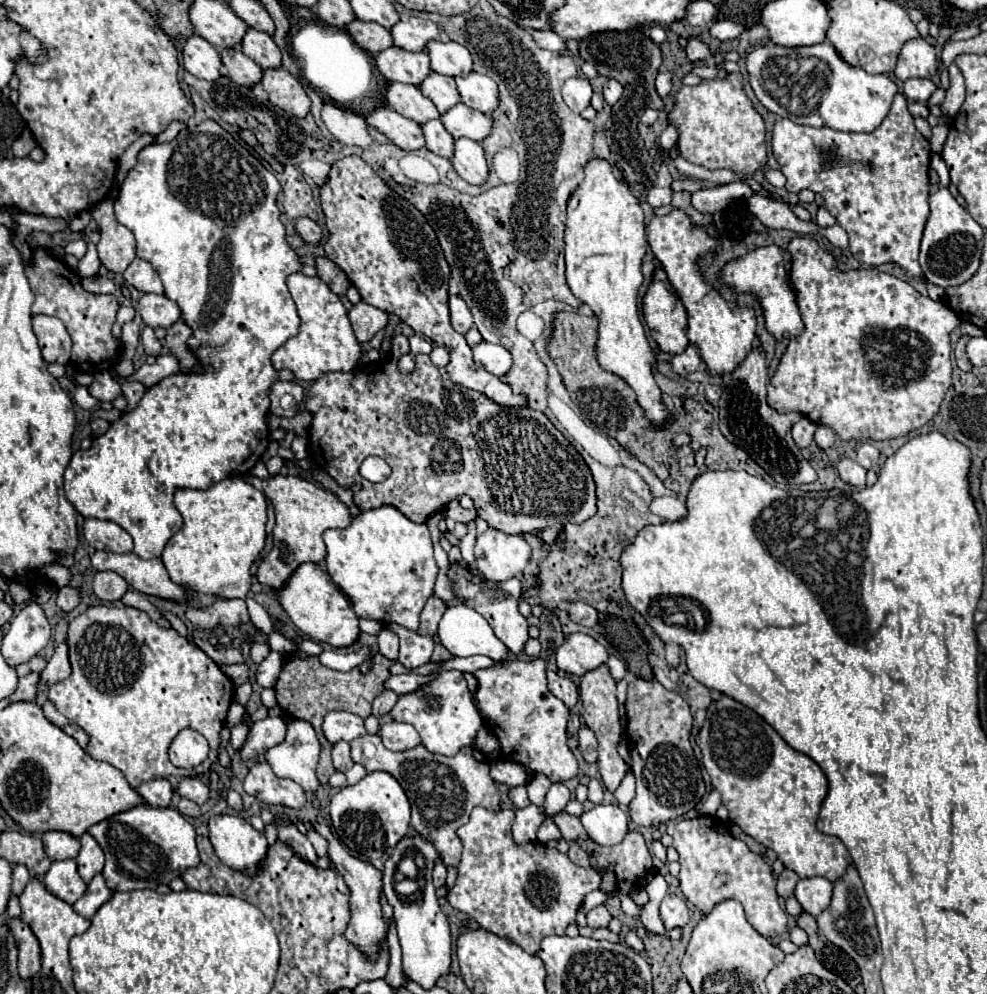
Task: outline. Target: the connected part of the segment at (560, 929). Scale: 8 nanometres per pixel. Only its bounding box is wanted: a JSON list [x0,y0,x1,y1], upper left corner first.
[447,808,601,954]

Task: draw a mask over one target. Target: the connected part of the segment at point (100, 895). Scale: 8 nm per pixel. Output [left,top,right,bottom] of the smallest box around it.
[73,874,113,920]

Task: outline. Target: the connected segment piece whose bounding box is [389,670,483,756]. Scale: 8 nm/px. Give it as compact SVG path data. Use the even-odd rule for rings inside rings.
M451 670L449 674L441 674L441 678L425 686L425 690L417 690L413 694L401 696L389 714L393 716L395 722L413 724L423 740L423 746L429 752L443 754L443 756L453 756L463 746L471 746L475 742L479 728L483 726L483 720L467 688L465 676L455 670Z

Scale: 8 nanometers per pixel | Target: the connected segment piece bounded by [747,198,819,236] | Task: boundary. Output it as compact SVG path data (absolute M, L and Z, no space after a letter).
M767 198L767 202L751 202L747 200L747 206L749 206L749 212L753 212L763 226L769 226L769 228L787 228L787 230L793 230L797 234L807 234L807 236L813 236L819 232L819 226L815 222L803 222L799 220L791 208L783 202L773 202Z

